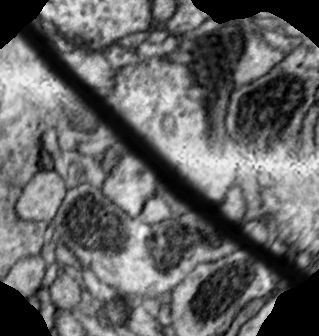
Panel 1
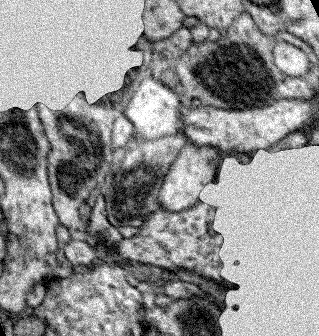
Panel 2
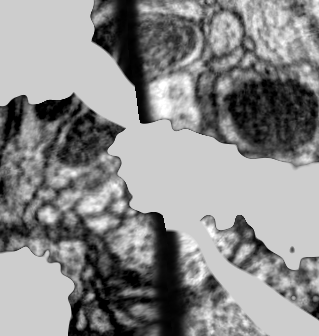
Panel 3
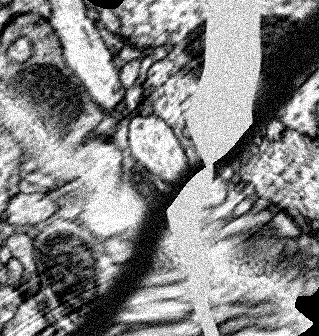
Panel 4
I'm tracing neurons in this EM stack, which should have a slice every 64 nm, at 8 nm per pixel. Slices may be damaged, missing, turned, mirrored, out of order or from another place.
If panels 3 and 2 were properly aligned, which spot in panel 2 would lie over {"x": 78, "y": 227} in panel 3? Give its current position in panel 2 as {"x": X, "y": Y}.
{"x": 99, "y": 253}

